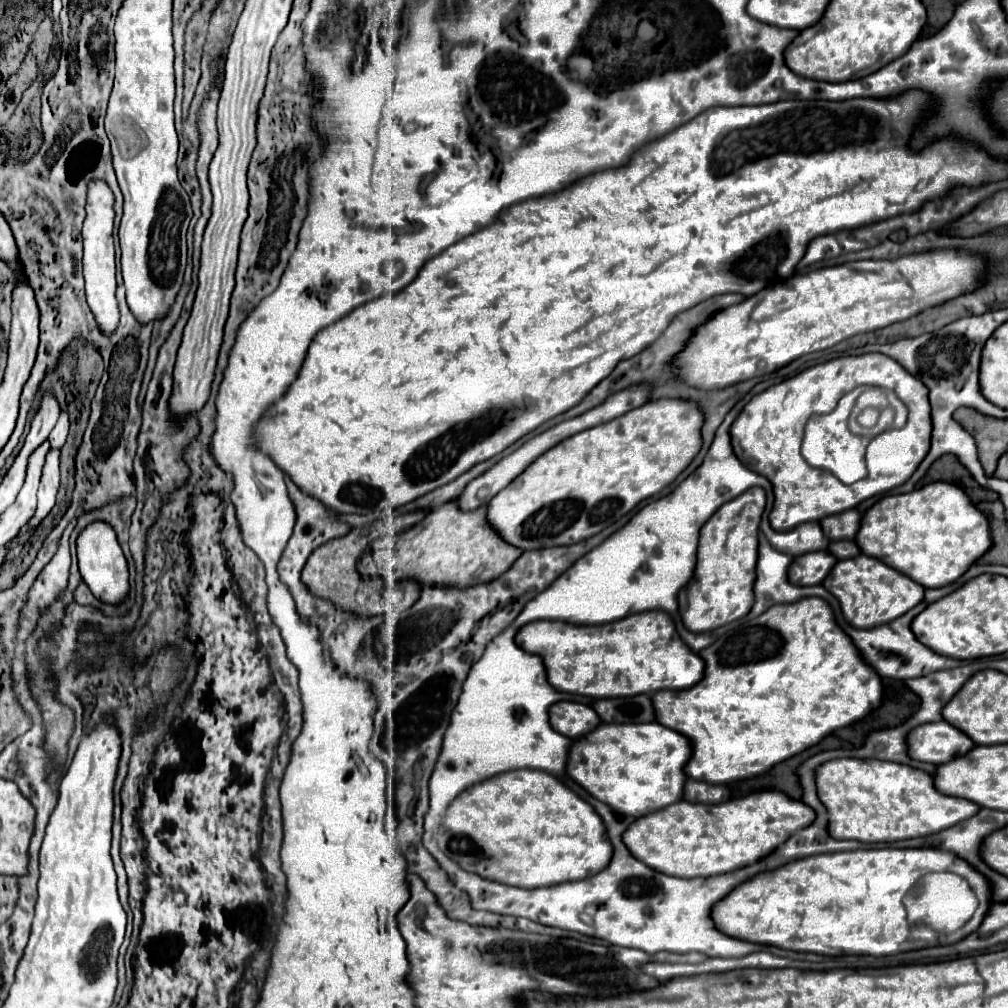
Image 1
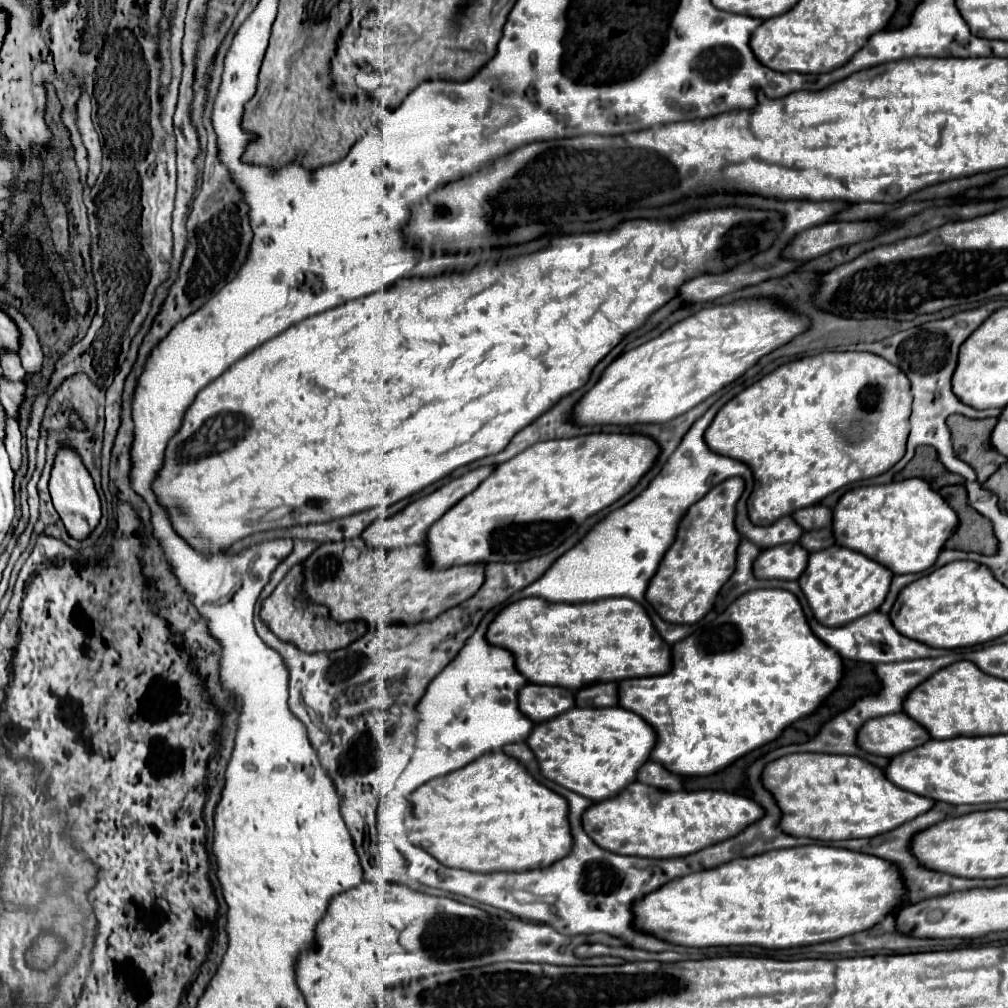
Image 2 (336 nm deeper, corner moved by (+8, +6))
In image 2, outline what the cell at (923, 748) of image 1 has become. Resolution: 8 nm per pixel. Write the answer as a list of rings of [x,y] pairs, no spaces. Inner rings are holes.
[[[905,712],[867,720],[857,734],[857,744],[865,752],[889,758],[913,750],[929,740],[929,732]]]

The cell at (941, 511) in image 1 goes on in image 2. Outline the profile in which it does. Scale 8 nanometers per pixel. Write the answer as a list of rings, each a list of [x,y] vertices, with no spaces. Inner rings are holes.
[[[923,478],[881,486],[859,486],[841,496],[833,508],[833,534],[839,546],[857,550],[893,574],[929,570],[957,528],[955,510]]]

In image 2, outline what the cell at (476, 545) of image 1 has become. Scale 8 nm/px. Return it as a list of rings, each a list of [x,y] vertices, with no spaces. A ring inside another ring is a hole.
[[[361,540],[361,556],[355,562],[343,560],[343,552],[339,552],[337,544],[341,542],[325,542],[305,560],[303,590],[311,602],[325,604],[331,618],[339,622],[365,620],[369,626],[379,628],[387,624],[417,624],[433,620],[445,610],[471,598],[485,582],[481,562],[435,570],[427,560],[425,544],[383,550],[371,548]]]

